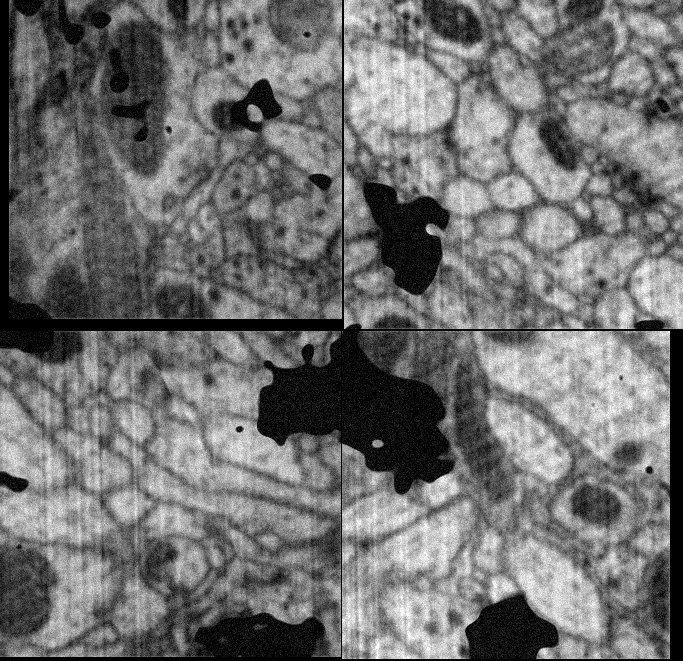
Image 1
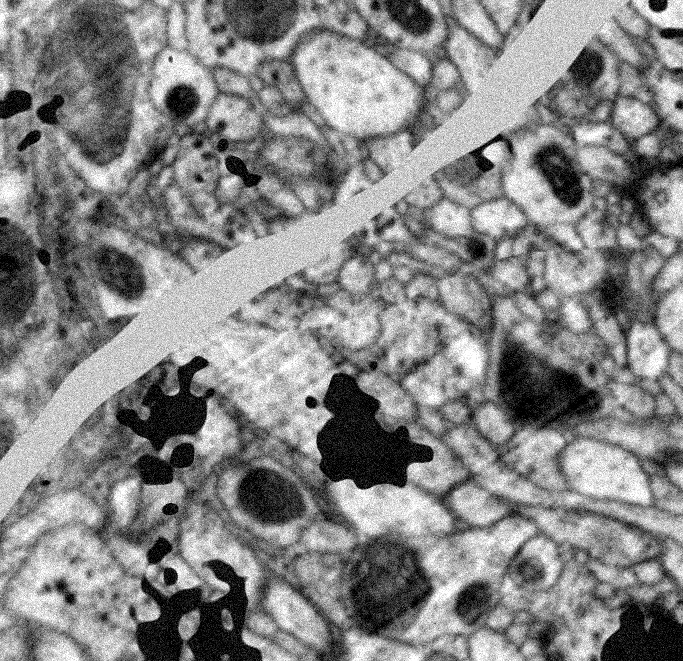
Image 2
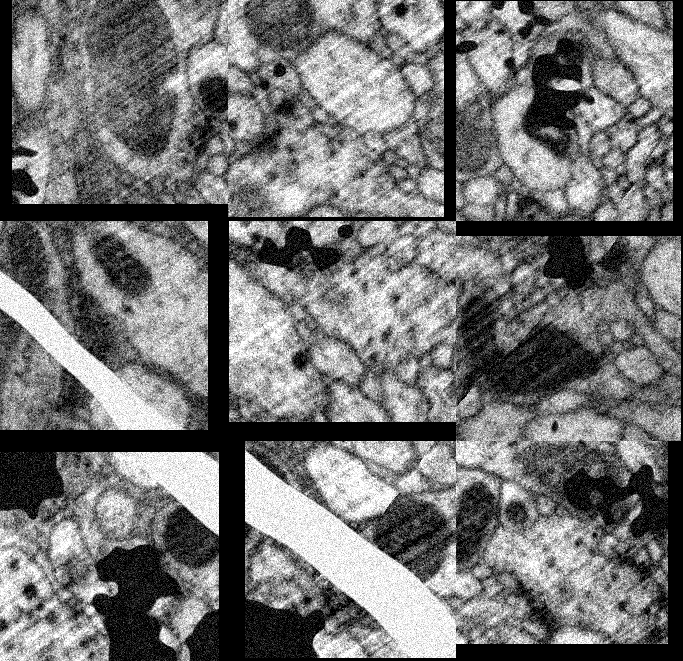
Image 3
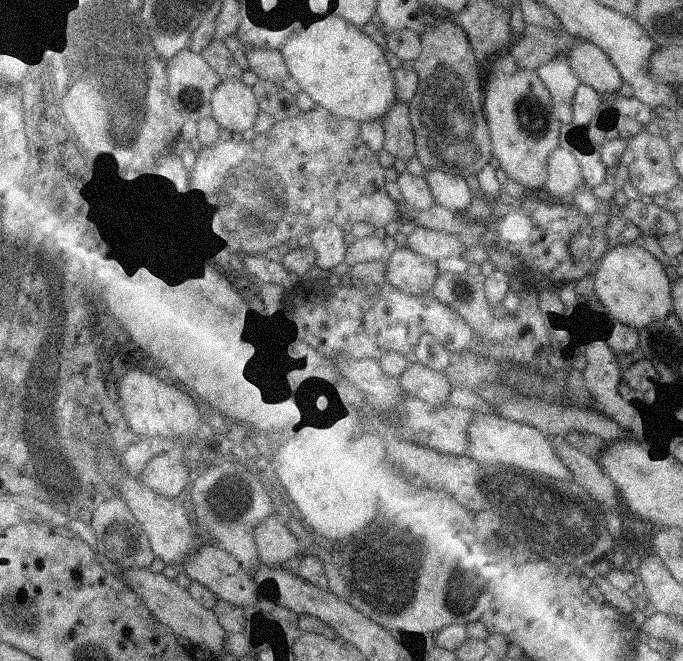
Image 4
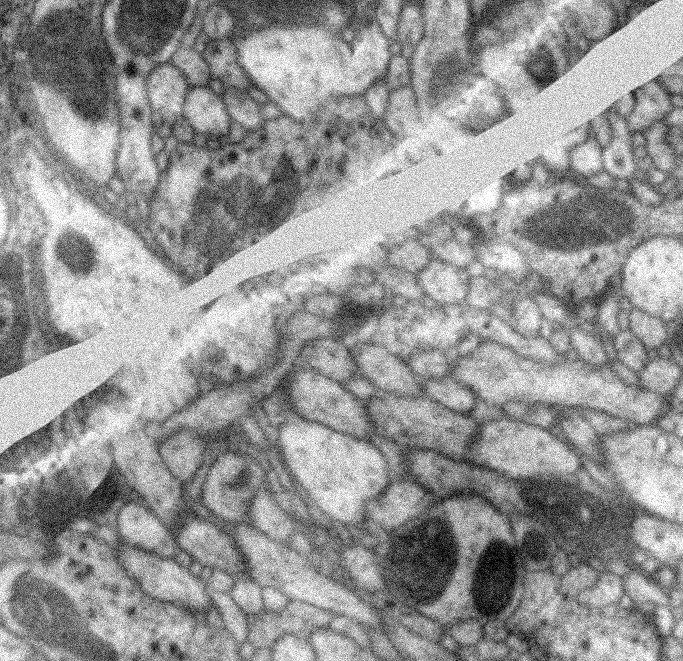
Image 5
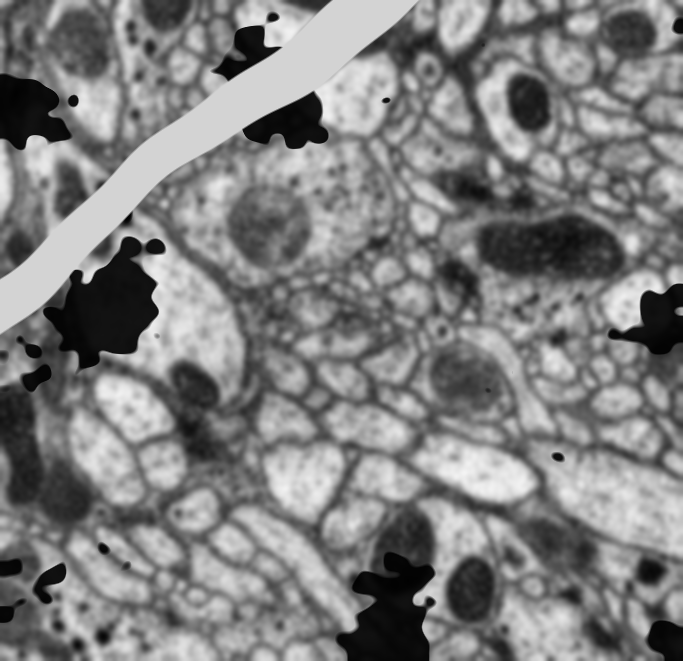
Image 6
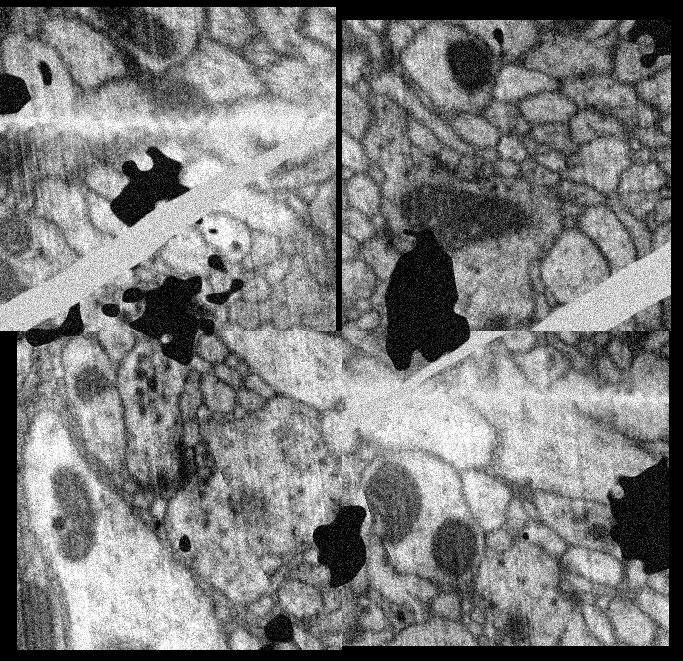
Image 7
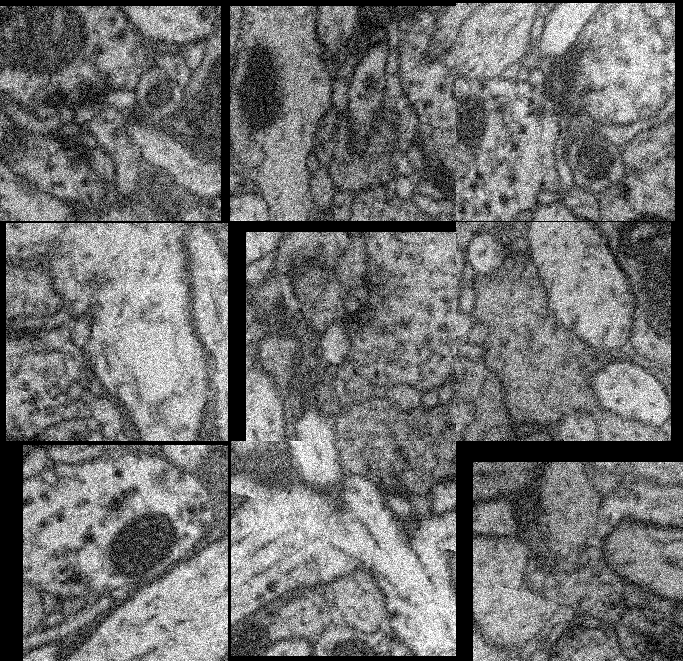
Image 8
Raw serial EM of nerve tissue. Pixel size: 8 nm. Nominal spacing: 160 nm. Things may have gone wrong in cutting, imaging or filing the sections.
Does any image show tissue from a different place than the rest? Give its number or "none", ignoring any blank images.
8

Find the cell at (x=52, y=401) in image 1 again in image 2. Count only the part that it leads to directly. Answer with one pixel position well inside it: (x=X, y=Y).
(x=385, y=396)

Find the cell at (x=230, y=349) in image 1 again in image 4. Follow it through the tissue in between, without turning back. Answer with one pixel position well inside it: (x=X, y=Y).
(x=602, y=374)

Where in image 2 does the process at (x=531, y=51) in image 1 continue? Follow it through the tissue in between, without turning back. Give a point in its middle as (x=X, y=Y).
(x=468, y=12)

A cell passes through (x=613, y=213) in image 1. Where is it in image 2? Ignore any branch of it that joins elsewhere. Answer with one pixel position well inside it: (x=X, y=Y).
(x=597, y=236)

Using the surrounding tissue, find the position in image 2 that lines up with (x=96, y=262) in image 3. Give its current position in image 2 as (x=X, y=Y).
(x=78, y=249)

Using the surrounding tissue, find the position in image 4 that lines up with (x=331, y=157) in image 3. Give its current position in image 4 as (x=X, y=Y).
(x=330, y=157)

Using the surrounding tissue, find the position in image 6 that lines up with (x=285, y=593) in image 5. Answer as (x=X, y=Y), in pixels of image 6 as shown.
(x=265, y=611)

